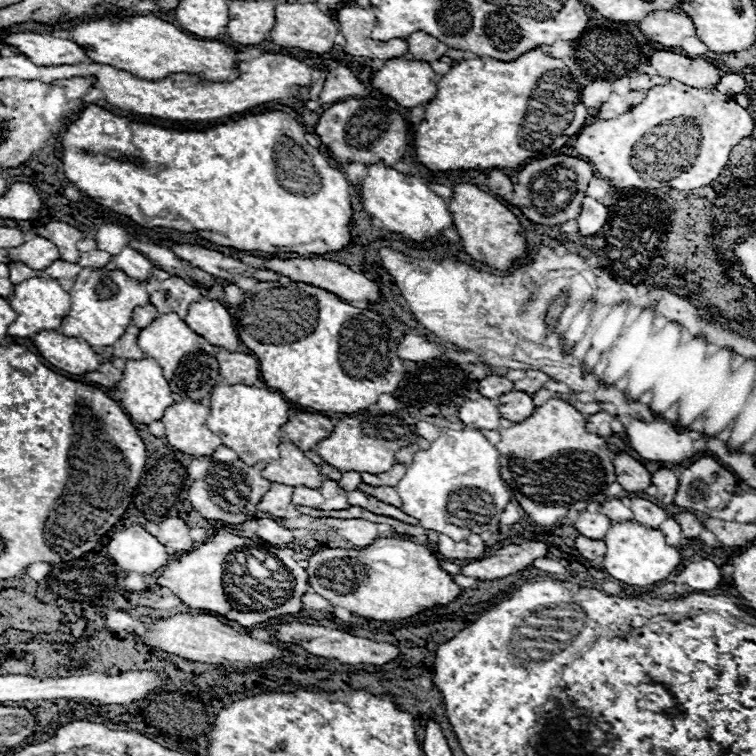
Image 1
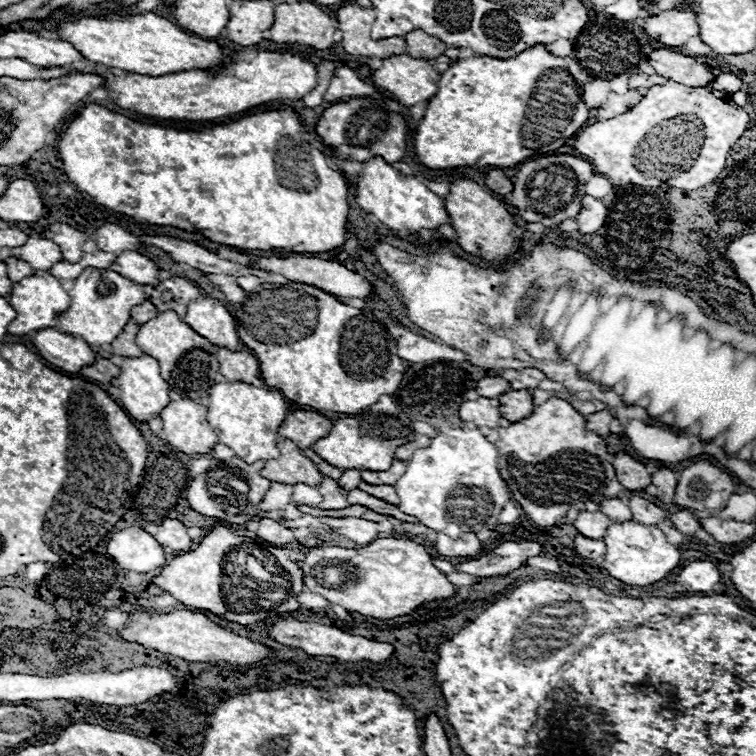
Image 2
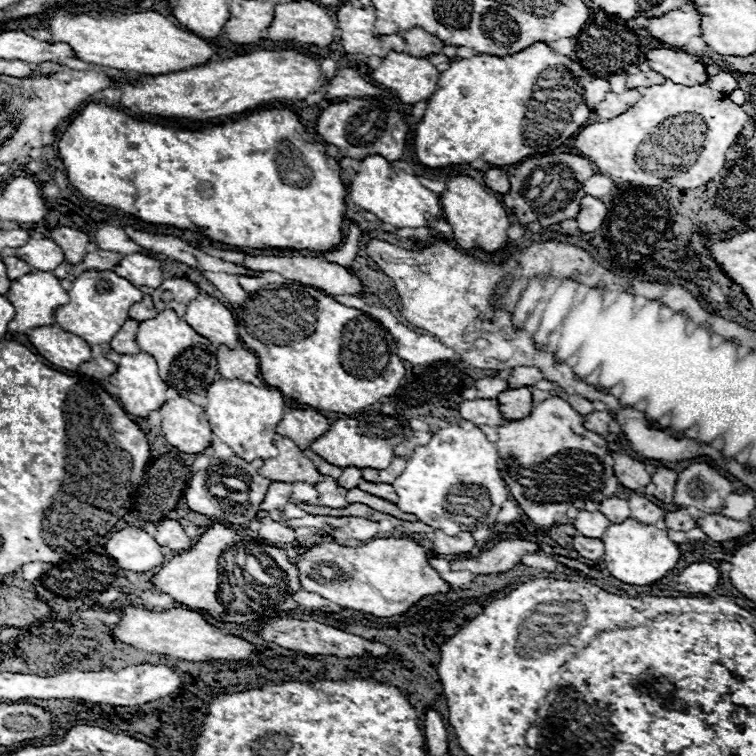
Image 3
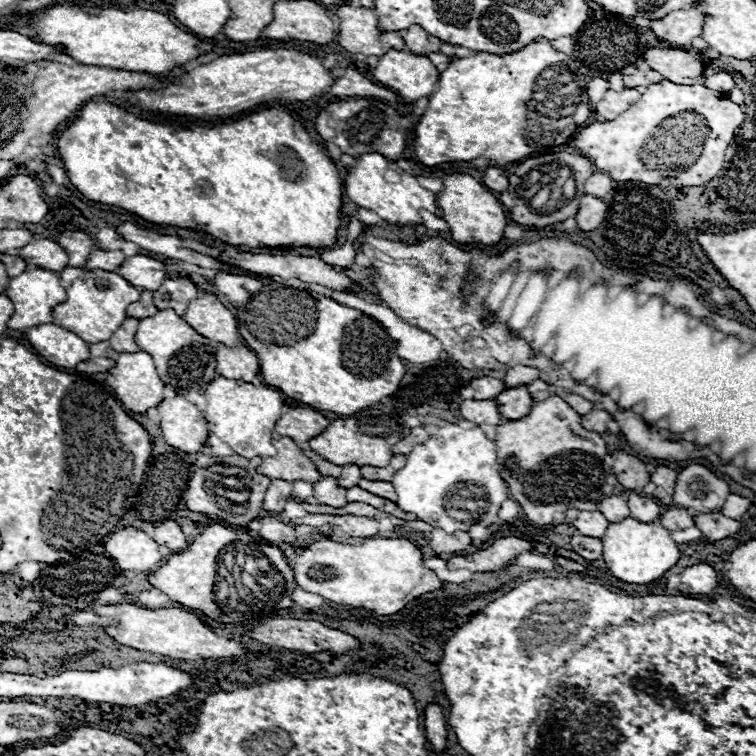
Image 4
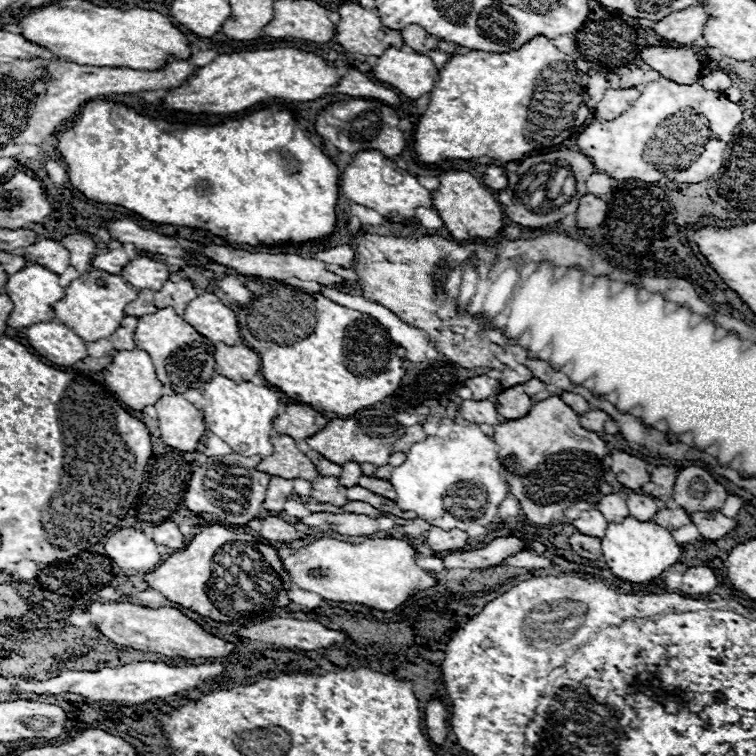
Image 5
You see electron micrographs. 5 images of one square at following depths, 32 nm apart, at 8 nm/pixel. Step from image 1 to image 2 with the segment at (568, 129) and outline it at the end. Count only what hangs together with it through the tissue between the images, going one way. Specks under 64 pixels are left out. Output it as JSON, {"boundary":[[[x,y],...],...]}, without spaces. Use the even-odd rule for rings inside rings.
{"boundary":[[[532,46],[514,58],[500,60],[492,56],[474,56],[456,60],[446,72],[440,74],[438,92],[428,102],[426,114],[416,126],[414,150],[418,160],[432,170],[472,166],[480,162],[490,168],[508,168],[522,164],[530,158],[554,154],[560,146],[574,136],[588,118],[588,106],[582,100],[582,84],[568,72],[566,58],[554,56],[546,46]]]}

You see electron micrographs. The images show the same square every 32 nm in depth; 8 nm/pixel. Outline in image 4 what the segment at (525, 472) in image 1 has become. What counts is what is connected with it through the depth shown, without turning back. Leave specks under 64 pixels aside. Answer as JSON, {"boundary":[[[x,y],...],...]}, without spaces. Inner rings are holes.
{"boundary":[[[550,396],[542,402],[536,402],[528,416],[496,426],[496,446],[498,462],[502,468],[500,474],[506,480],[510,494],[520,502],[524,514],[538,526],[552,526],[554,522],[558,524],[564,516],[560,508],[572,500],[598,502],[604,496],[602,488],[608,476],[604,470],[604,456],[608,456],[606,442],[600,438],[600,434],[582,428],[580,414],[574,412],[560,396]]]}

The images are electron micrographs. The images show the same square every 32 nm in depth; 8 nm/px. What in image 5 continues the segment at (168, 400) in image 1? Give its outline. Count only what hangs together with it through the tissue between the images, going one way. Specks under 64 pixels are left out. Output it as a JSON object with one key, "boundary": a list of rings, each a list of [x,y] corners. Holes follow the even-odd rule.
{"boundary":[[[140,348],[118,350],[102,374],[106,386],[126,408],[142,410],[148,404],[156,404],[162,396],[162,382],[156,378],[154,364]]]}

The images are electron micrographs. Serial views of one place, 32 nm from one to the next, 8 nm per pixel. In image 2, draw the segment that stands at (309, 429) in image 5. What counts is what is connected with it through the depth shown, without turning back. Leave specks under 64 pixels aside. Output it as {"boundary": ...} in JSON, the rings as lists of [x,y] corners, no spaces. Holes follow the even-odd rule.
{"boundary":[[[294,410],[284,418],[284,424],[280,424],[280,436],[292,440],[300,450],[312,448],[316,440],[326,436],[332,428],[332,420],[308,410]]]}

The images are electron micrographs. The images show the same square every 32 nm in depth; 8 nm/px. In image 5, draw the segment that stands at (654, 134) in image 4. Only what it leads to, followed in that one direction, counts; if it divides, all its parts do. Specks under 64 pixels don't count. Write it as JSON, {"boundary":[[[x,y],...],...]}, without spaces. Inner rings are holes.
{"boundary":[[[660,76],[654,82],[644,86],[640,98],[618,118],[608,122],[594,122],[584,128],[584,132],[576,138],[576,146],[584,156],[592,160],[596,170],[608,174],[616,180],[644,180],[644,182],[660,182],[662,178],[696,184],[722,168],[722,154],[726,144],[732,138],[732,130],[742,122],[742,110],[738,104],[730,102],[726,94],[704,90],[698,82],[694,84],[678,84],[670,78]]]}

